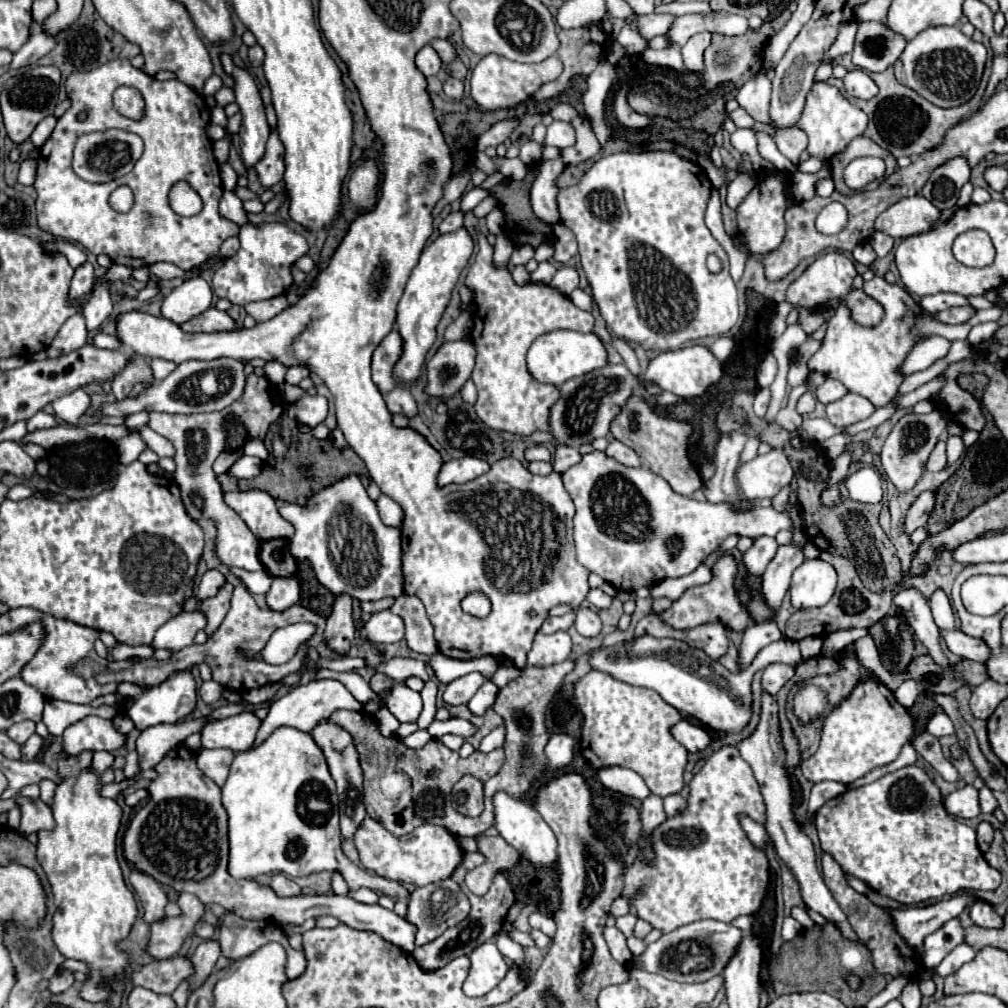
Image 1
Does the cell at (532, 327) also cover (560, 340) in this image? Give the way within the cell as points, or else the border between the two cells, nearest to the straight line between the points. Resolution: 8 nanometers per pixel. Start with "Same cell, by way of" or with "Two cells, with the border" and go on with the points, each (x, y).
Two cells, with the border (558, 386), (539, 383), (527, 371), (526, 356), (533, 341), (541, 335), (546, 335), (556, 330), (566, 329), (578, 331), (579, 333), (593, 332)

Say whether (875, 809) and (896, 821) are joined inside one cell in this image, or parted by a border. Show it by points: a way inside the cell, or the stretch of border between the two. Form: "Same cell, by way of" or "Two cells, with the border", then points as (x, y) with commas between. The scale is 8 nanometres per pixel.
Same cell, by way of (886, 812)

